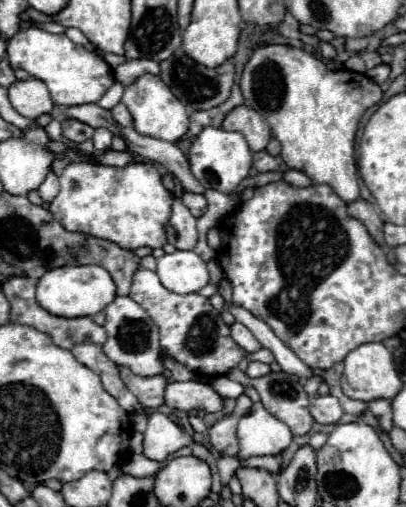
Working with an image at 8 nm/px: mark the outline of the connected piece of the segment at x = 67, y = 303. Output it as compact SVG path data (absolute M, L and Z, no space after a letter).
M79 265L79 267L57 267L47 271L37 281L37 301L39 305L61 317L93 317L103 311L115 299L115 283L111 275L99 265Z

